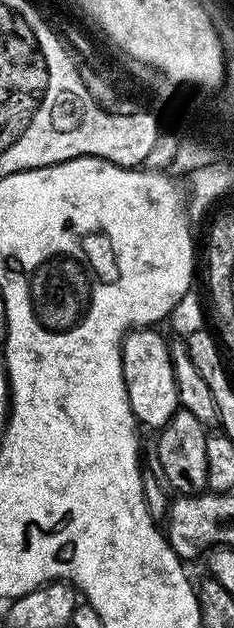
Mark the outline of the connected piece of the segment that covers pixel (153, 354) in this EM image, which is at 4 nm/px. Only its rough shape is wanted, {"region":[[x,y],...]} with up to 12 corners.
{"region":[[139,327],[122,342],[134,418],[161,429],[180,410],[167,336]]}

